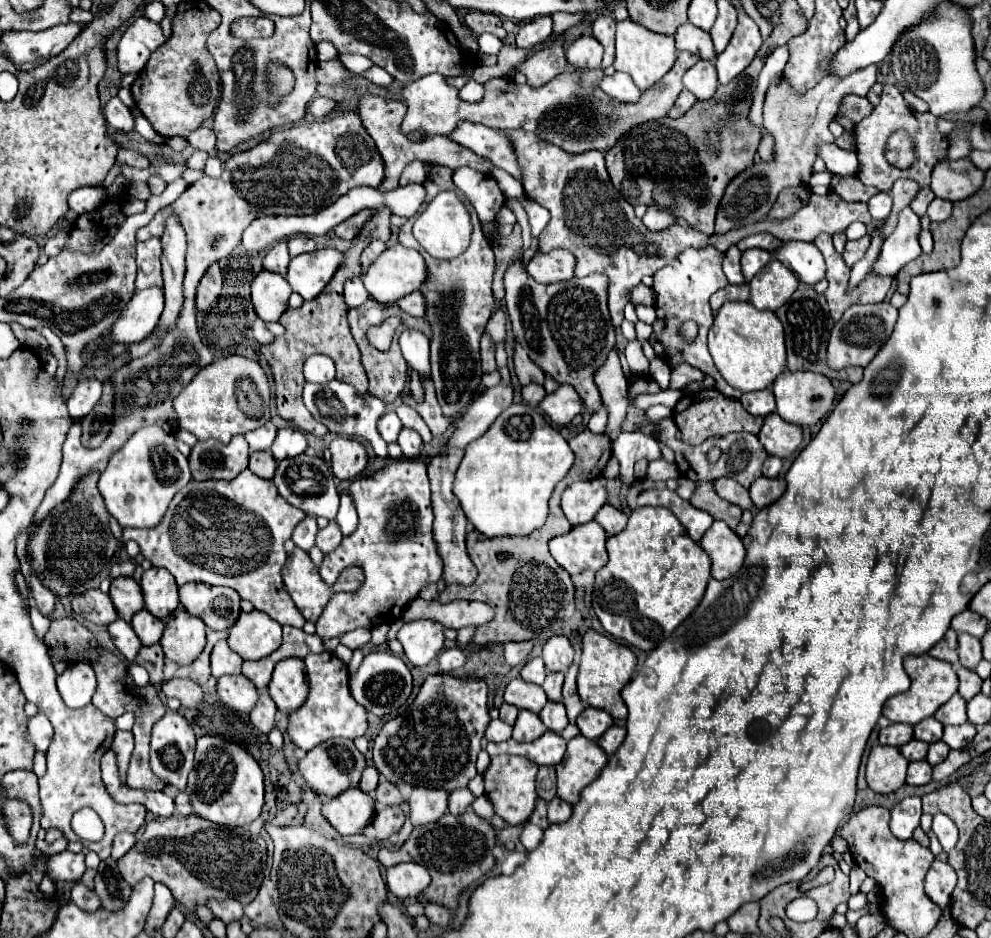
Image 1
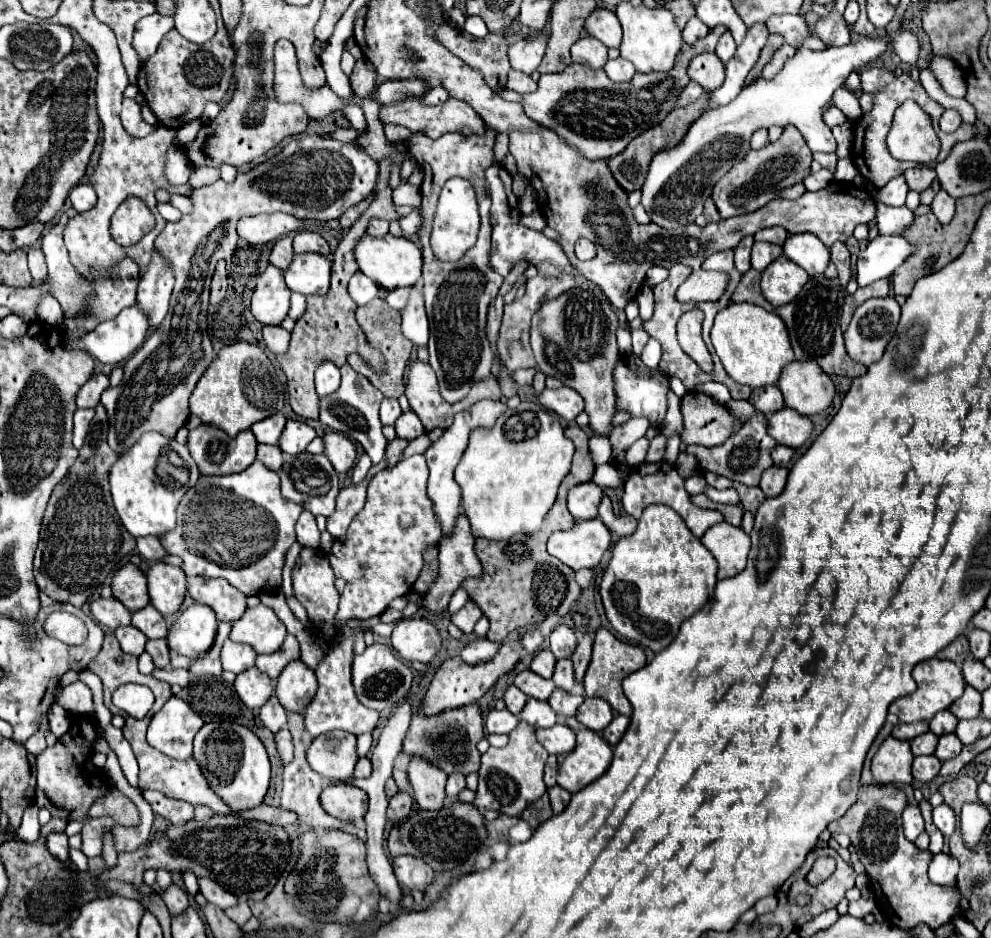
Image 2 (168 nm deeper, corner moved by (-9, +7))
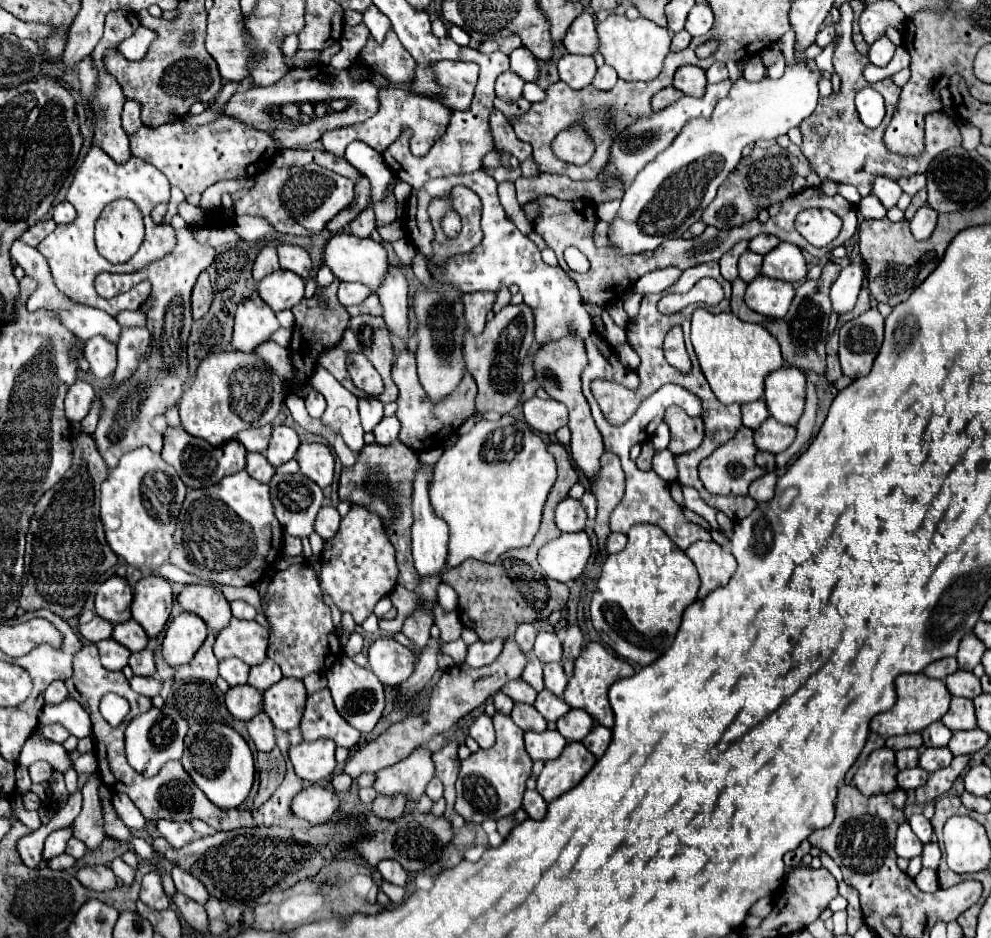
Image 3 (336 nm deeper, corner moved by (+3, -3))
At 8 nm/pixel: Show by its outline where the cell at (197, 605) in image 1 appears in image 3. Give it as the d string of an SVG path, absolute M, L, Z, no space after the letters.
M190 584L178 594L178 602L186 612L200 616L210 630L220 632L228 626L232 612L222 590L206 584Z

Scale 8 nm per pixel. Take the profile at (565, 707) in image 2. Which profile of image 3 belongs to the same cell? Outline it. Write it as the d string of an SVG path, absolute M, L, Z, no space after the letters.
M542 690L540 694L538 694L538 698L536 698L536 702L534 702L534 708L546 718L546 720L558 720L558 718L562 718L568 710L570 710L570 706L562 700L562 698L558 698L558 696L554 696L552 692L548 692L548 690Z

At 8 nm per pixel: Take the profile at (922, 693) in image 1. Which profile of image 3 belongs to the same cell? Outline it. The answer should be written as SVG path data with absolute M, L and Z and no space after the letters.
M900 674L898 680L894 680L894 686L896 686L896 704L888 712L876 714L876 718L870 722L870 730L884 738L896 734L922 732L932 722L938 722L950 708L950 692L946 690L946 684L942 680L934 680L924 674Z

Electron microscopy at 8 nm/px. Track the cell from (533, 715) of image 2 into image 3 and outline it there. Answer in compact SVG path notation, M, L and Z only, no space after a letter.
M514 704L514 710L512 710L510 716L524 732L526 730L534 730L534 732L544 732L546 730L546 720L538 714L538 710L534 706Z

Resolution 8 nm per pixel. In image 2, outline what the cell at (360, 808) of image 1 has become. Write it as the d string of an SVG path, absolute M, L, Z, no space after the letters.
M332 784L320 794L324 810L344 822L360 822L368 810L368 796L352 784Z

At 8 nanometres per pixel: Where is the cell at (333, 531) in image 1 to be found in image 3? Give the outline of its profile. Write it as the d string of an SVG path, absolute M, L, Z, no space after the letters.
M322 506L320 508L320 516L316 516L316 524L314 524L314 532L318 536L322 536L324 540L330 540L336 530L340 526L340 514L336 512L336 508L332 506Z

